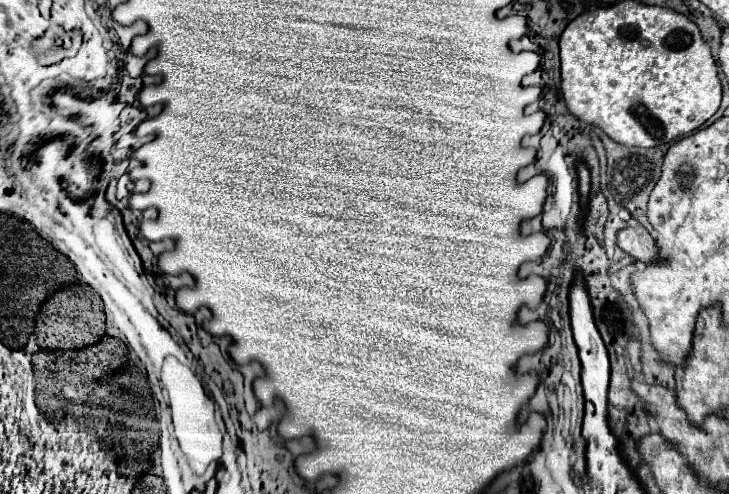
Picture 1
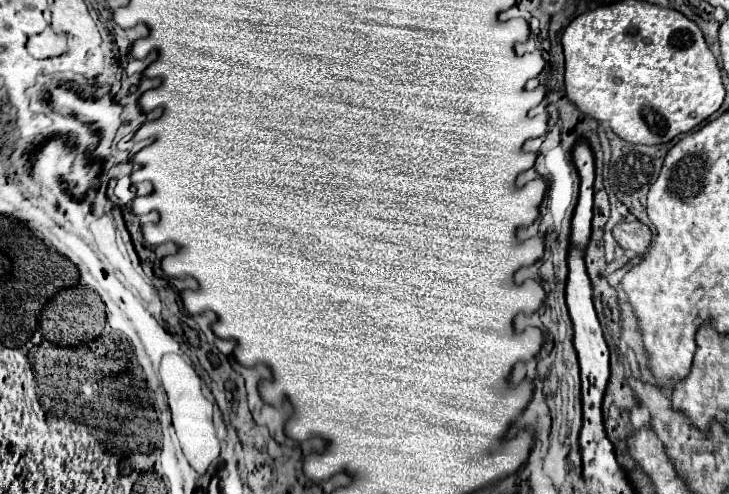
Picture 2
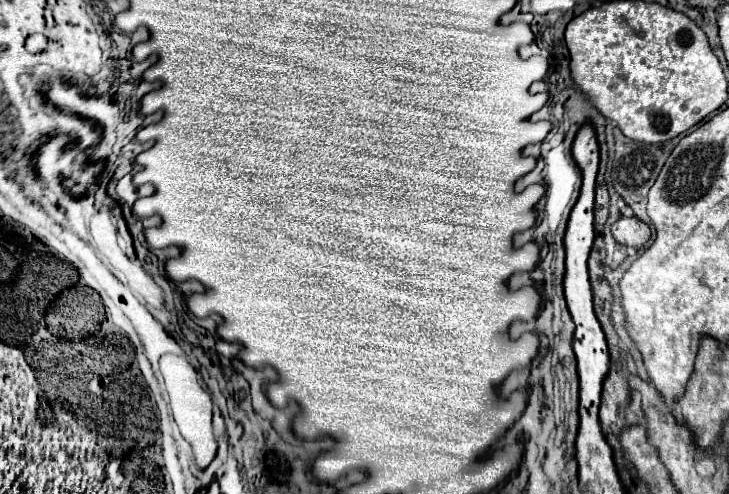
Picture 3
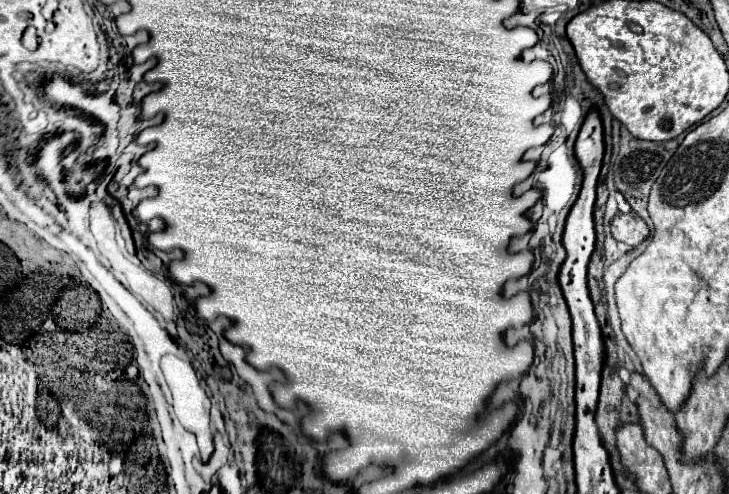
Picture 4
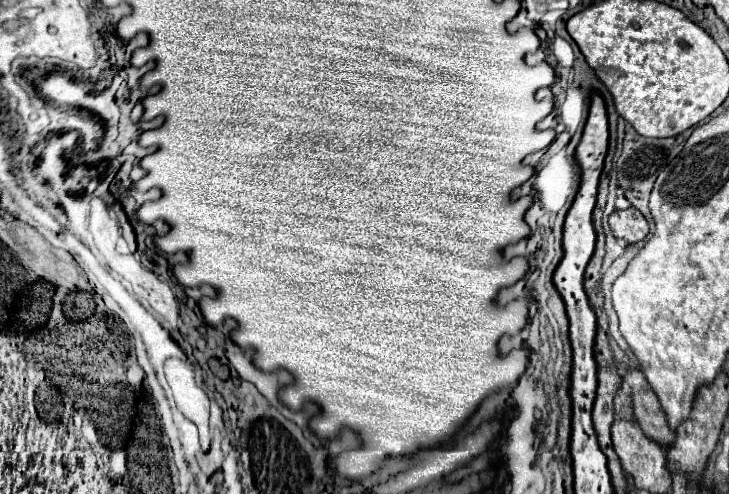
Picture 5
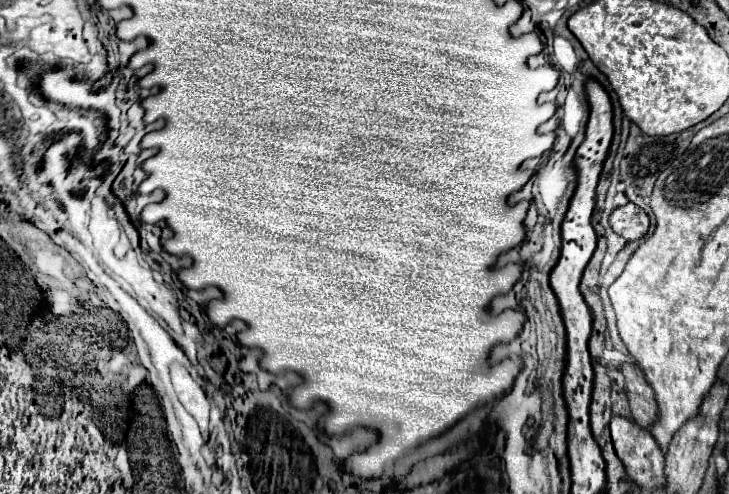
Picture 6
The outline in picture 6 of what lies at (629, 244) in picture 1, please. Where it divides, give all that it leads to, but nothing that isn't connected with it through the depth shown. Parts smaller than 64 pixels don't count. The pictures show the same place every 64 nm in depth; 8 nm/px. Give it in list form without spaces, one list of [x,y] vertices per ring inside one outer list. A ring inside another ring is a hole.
[[[628,202],[626,206],[616,208],[610,214],[610,226],[626,242],[632,242],[632,240],[638,240],[638,238],[646,236],[650,220],[648,220],[648,216],[646,216],[644,210],[640,210],[632,202]]]

